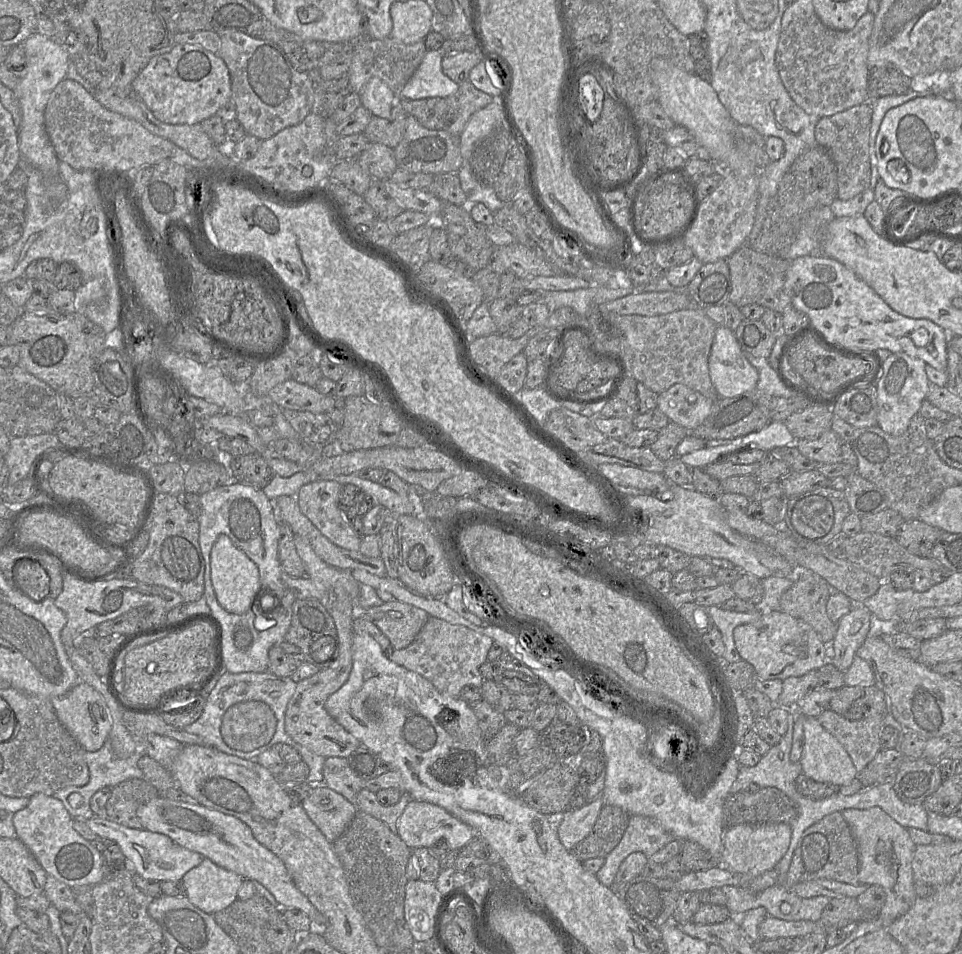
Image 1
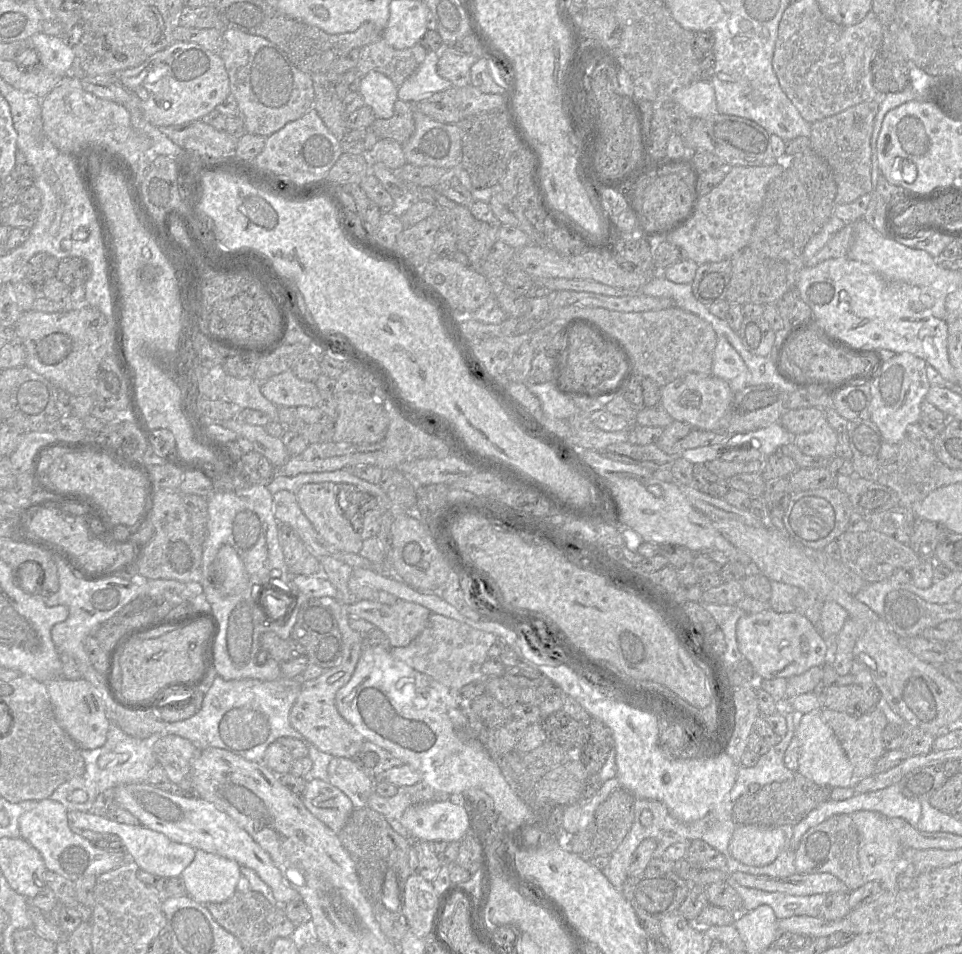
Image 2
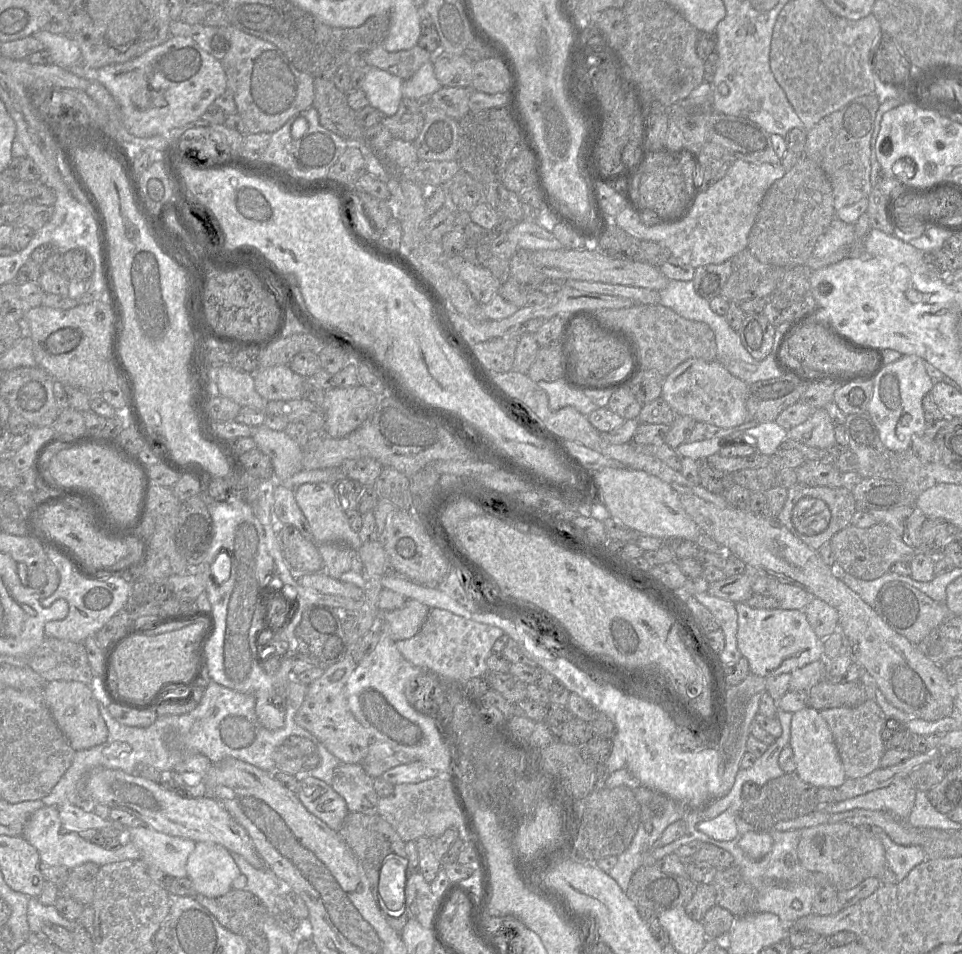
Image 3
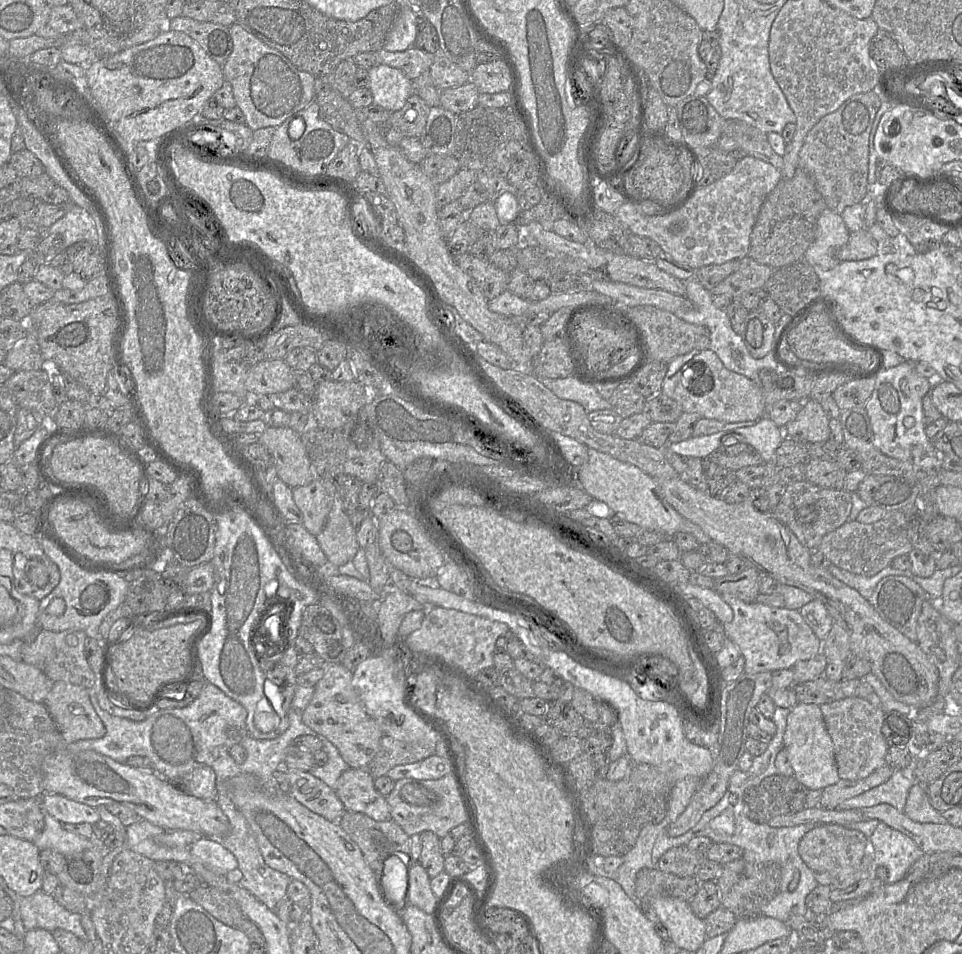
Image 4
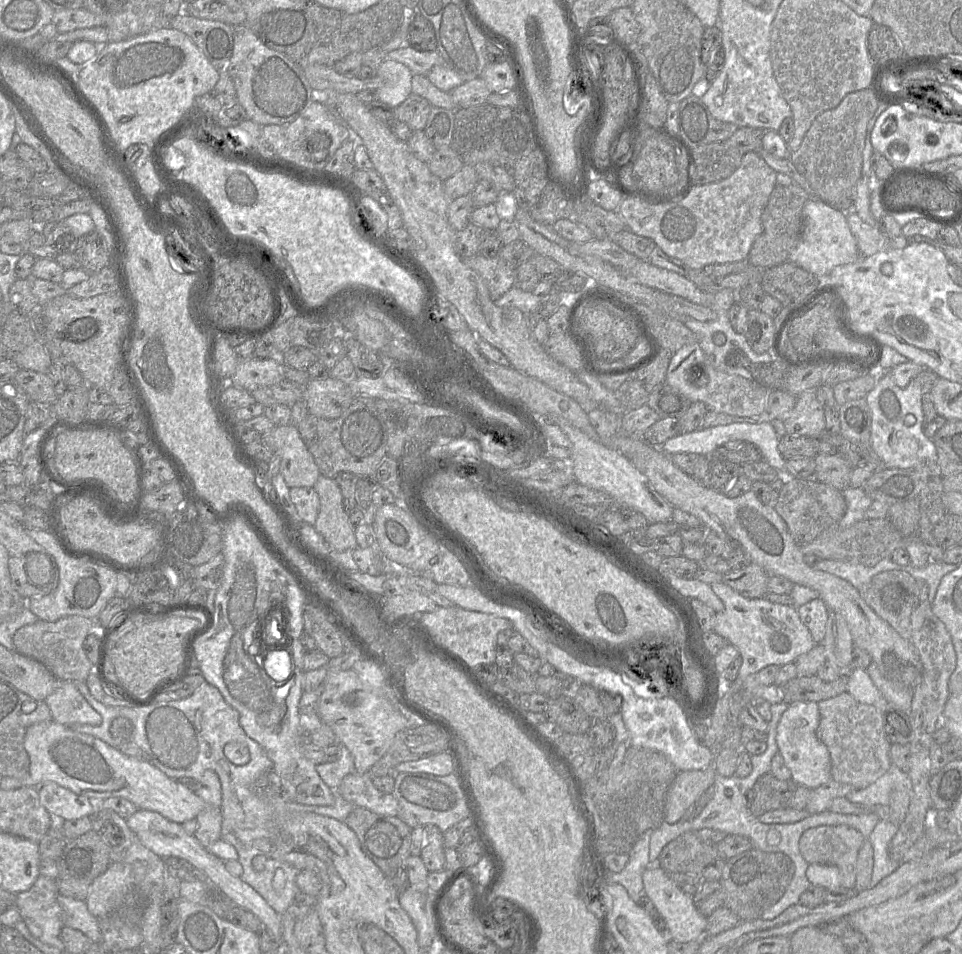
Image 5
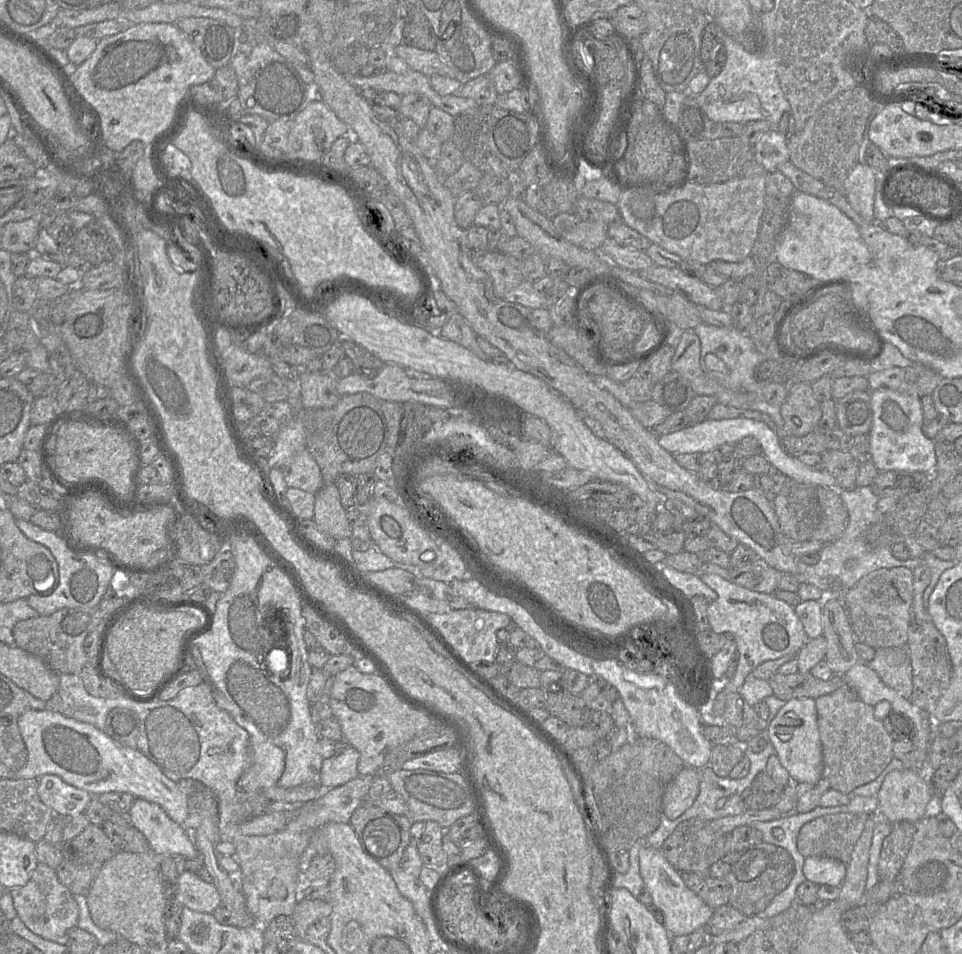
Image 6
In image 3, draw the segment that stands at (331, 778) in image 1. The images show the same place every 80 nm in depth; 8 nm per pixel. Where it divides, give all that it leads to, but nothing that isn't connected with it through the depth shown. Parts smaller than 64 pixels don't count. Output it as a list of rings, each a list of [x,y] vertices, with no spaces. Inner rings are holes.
[[[341,762],[334,770],[331,787],[345,800],[349,812],[360,812],[367,815],[377,814],[379,797],[374,790],[374,778],[369,776],[359,763]]]

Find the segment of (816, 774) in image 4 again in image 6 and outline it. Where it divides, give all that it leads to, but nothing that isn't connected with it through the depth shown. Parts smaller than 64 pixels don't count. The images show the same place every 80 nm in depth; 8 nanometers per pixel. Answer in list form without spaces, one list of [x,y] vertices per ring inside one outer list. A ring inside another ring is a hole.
[[[801,697],[786,701],[767,725],[766,734],[782,766],[789,772],[792,782],[814,783],[822,778],[824,763],[815,699]]]

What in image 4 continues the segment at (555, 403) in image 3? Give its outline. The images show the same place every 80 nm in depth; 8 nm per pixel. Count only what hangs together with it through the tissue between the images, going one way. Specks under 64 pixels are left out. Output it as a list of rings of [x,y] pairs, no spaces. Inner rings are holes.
[[[574,374],[566,378],[540,379],[558,398],[579,403],[587,414],[595,410],[611,409],[595,385],[580,381]]]

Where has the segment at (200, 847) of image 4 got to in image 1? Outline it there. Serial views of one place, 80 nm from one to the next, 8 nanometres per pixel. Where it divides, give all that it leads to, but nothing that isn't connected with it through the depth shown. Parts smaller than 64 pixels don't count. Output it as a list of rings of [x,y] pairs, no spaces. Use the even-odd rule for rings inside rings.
[[[208,858],[182,878],[189,901],[210,915],[238,899],[237,892],[243,880],[237,873],[218,866]]]

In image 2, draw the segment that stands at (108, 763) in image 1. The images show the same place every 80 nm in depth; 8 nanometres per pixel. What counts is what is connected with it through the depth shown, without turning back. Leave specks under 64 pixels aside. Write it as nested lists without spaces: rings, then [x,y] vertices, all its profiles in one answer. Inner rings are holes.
[[[110,720],[105,744],[92,750],[81,750],[81,756],[85,763],[85,772],[82,776],[74,777],[61,784],[49,797],[51,800],[61,803],[67,812],[82,811],[91,812],[91,808],[96,797],[107,789],[114,789],[117,786],[131,783],[146,783],[148,771],[158,762],[154,754],[153,746],[160,738],[160,735],[153,735],[146,739],[134,738],[125,733],[119,725]],[[114,752],[117,757],[112,760],[106,768],[98,766],[98,759],[105,753]],[[74,790],[83,790],[87,794],[87,801],[84,803],[74,803],[70,800],[70,795]]]

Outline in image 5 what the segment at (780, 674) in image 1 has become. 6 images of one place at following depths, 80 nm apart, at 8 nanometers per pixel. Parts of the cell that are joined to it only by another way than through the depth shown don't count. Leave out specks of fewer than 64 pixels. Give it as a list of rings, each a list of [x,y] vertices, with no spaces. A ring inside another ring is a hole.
[[[715,582],[711,588],[724,604],[724,609],[715,613],[713,631],[737,648],[742,658],[738,678],[746,678],[771,664],[782,666],[794,662],[815,646],[795,606],[773,603],[765,597],[746,598],[723,582]]]

